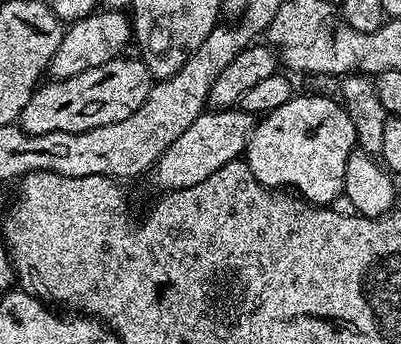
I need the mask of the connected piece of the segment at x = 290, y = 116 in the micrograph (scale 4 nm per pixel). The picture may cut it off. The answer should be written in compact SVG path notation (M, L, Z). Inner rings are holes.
M296 93L286 105L278 105L278 109L263 116L253 126L252 136L248 138L246 162L250 173L254 173L256 180L266 188L291 189L313 205L332 205L336 198L339 200L343 196L346 161L354 150L357 150L354 125L336 99Z

